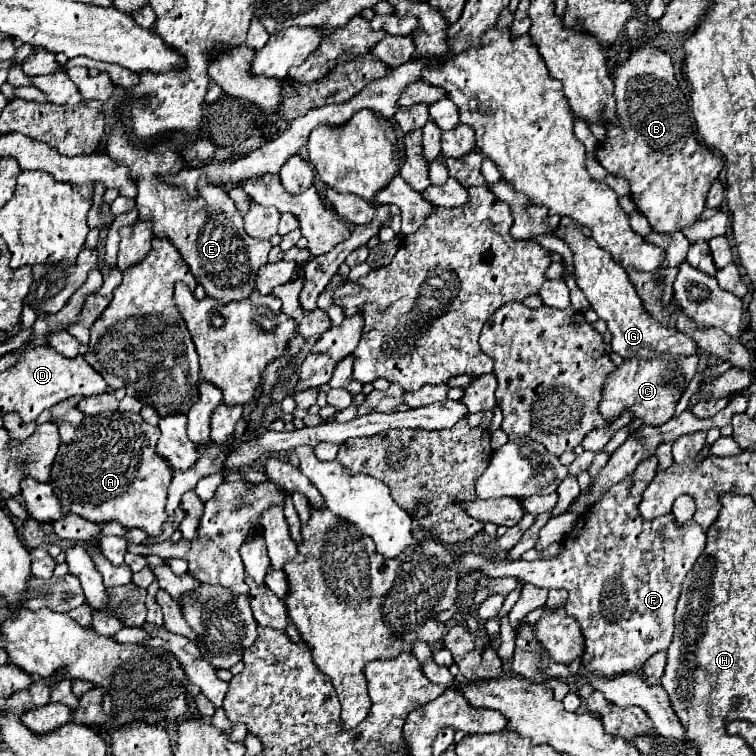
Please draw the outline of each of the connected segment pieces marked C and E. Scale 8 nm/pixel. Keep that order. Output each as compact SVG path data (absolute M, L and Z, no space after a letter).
M631 357L631 361L623 361L619 367L615 367L615 371L605 379L603 385L603 399L599 403L599 411L601 415L613 423L621 411L629 409L633 411L635 417L643 419L645 425L663 425L665 421L669 421L675 415L675 405L683 395L683 389L689 385L689 381L693 379L695 371L697 371L697 363L699 357L657 357L657 361L645 361L645 357Z
M117 115L117 123L113 125L113 131L107 139L107 155L117 161L119 165L127 165L131 169L131 177L137 183L137 207L139 207L139 219L151 217L153 219L153 233L157 237L167 237L169 241L173 241L173 245L177 245L179 253L183 255L183 259L187 261L191 273L195 275L197 283L201 283L207 291L209 297L219 299L219 301L241 301L245 297L249 297L255 291L255 279L257 279L257 271L261 265L267 263L267 255L271 251L271 243L269 241L259 241L253 239L245 233L243 229L243 217L237 211L235 203L229 199L227 191L221 187L213 187L207 183L207 177L201 177L197 183L197 197L191 197L189 193L185 193L185 187L177 187L177 185L169 185L165 177L169 175L177 175L181 169L185 167L201 167L201 165L189 165L183 161L183 157L179 155L177 147L171 143L159 143L155 149L143 149L143 147L135 147L131 143L131 139L127 137L127 131L121 129L121 115Z

